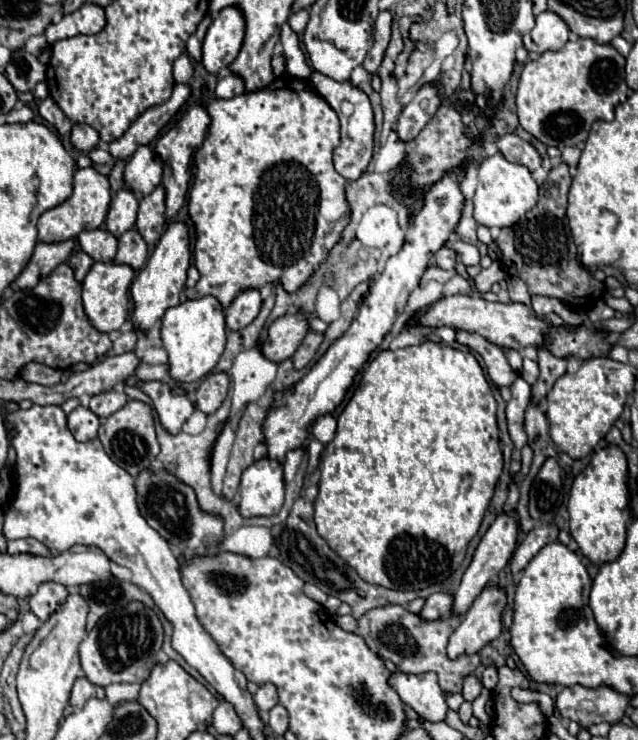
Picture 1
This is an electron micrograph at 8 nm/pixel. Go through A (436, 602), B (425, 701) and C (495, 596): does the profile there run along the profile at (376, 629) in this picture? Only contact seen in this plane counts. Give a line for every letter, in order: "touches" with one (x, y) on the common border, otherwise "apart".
A: touches (433, 619)
B: touches (423, 673)
C: touches (447, 645)

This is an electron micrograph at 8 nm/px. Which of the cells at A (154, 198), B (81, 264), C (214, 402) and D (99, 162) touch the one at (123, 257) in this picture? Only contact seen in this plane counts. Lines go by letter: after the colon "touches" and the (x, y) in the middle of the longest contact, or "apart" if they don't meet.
A: touches (142, 238)
B: apart
C: apart
D: apart

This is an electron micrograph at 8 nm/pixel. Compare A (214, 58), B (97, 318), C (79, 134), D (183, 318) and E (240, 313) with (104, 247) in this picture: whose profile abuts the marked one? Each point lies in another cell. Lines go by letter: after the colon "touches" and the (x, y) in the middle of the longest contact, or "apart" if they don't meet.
A: apart
B: touches (103, 261)
C: apart
D: apart
E: apart

